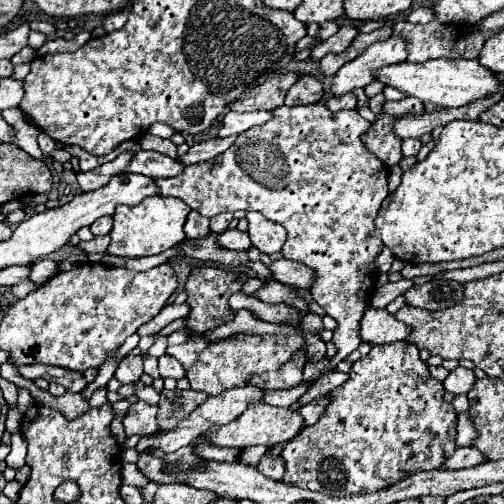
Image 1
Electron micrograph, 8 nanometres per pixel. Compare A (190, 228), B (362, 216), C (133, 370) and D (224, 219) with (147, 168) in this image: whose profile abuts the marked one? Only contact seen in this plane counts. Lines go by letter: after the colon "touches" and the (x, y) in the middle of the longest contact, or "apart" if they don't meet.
A: apart
B: touches (171, 177)
C: apart
D: apart

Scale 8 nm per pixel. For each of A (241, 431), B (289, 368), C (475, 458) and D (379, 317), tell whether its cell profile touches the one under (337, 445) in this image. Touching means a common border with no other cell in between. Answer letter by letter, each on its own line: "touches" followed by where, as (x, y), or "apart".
A: touches (294, 435)
B: apart
C: touches (448, 458)
D: touches (389, 342)

